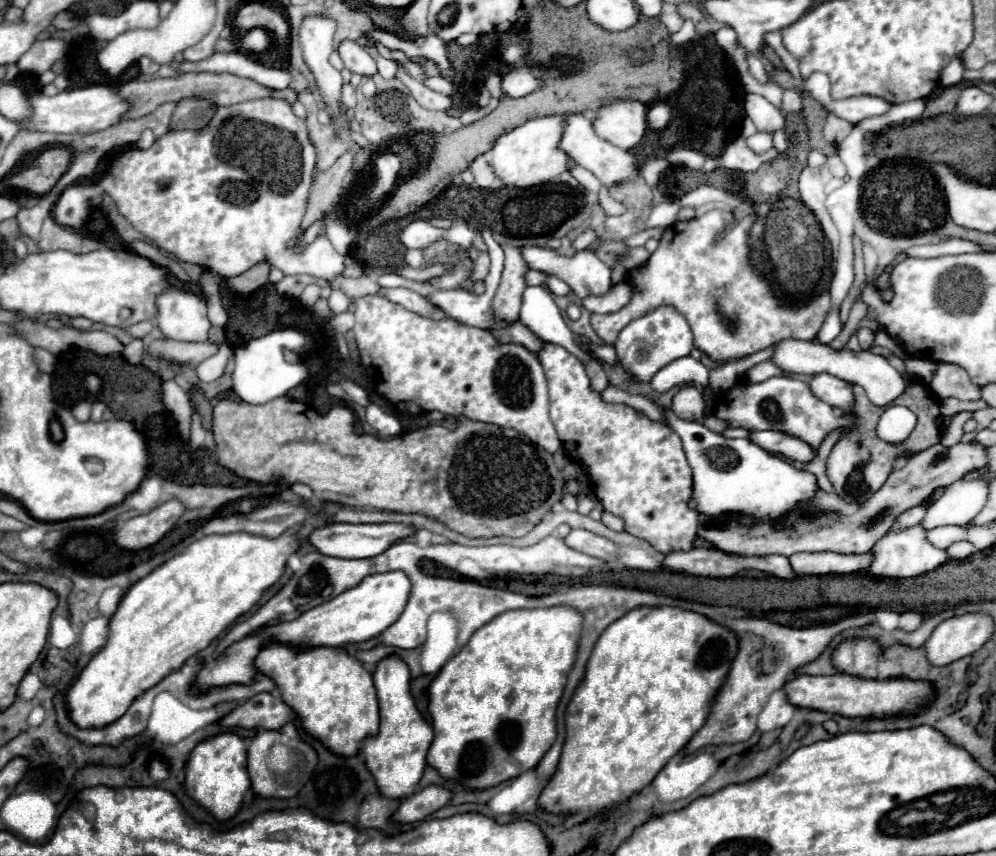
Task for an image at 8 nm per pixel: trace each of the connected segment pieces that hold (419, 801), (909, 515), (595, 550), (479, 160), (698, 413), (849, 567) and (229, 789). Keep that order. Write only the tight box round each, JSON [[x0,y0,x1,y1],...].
[[394,785,452,823],[892,499,932,529],[566,529,616,561],[470,155,496,189],[672,385,704,421],[788,553,868,575],[184,731,250,821]]

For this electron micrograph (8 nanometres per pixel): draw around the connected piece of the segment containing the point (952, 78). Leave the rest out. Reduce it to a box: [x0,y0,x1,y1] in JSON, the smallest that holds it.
[940,57,964,87]

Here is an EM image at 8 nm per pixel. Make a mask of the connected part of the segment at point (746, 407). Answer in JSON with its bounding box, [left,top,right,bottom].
[716,375,842,451]

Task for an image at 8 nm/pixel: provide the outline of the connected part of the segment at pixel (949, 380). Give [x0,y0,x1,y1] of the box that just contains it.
[930,363,980,401]

